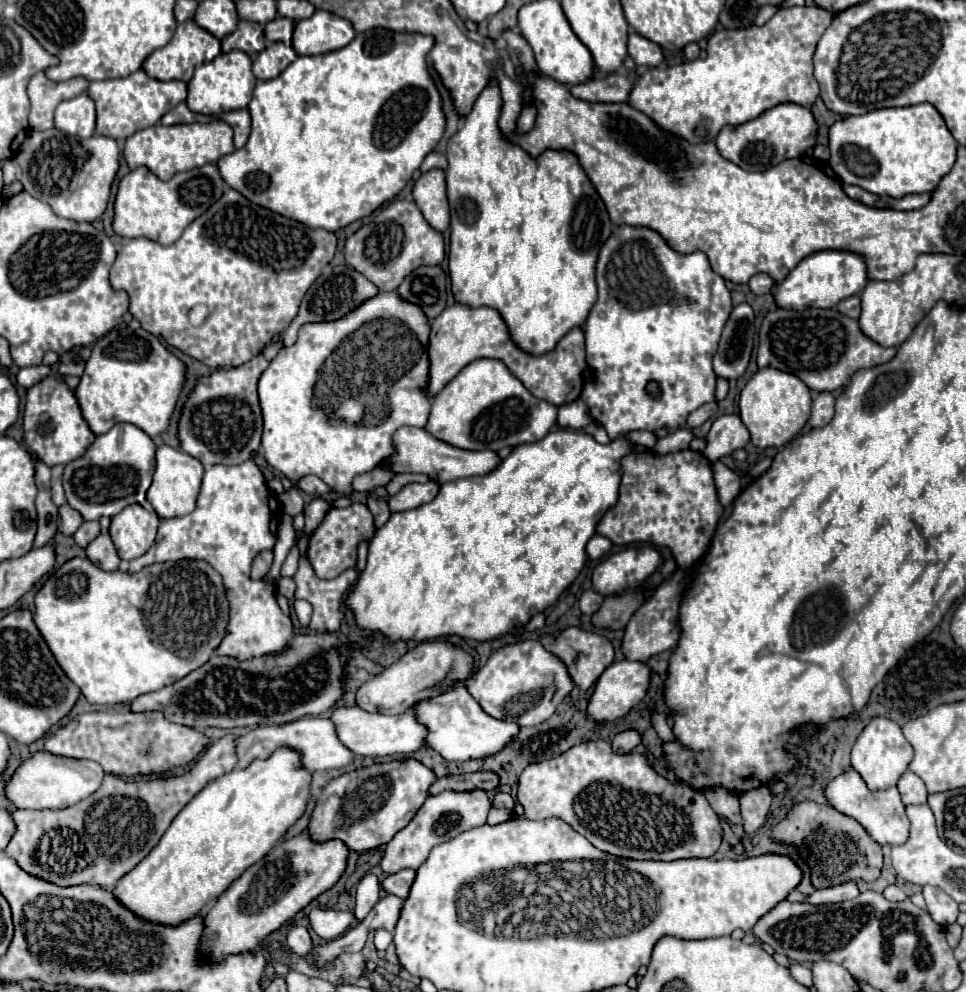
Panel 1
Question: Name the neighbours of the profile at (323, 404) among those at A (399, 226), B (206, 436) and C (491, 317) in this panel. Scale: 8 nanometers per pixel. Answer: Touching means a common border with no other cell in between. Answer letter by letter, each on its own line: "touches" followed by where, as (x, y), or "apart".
A: touches (387, 291)
B: touches (259, 405)
C: touches (429, 360)

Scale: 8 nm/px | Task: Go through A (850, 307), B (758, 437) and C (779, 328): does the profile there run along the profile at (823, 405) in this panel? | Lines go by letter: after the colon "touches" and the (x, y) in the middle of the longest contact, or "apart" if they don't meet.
A: apart
B: touches (810, 410)
C: touches (822, 391)

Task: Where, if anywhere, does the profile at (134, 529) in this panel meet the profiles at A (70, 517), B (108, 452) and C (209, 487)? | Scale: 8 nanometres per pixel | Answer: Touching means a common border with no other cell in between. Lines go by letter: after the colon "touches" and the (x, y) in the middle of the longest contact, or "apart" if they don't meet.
A: apart
B: touches (128, 505)
C: touches (149, 548)

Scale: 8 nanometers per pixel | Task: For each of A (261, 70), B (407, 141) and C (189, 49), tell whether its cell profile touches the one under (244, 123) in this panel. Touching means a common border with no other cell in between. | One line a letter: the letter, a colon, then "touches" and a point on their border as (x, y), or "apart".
A: apart
B: touches (250, 130)
C: apart

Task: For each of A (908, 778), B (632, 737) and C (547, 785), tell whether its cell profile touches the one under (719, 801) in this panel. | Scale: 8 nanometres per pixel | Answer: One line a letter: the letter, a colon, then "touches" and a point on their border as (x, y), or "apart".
A: apart
B: apart
C: touches (710, 804)

